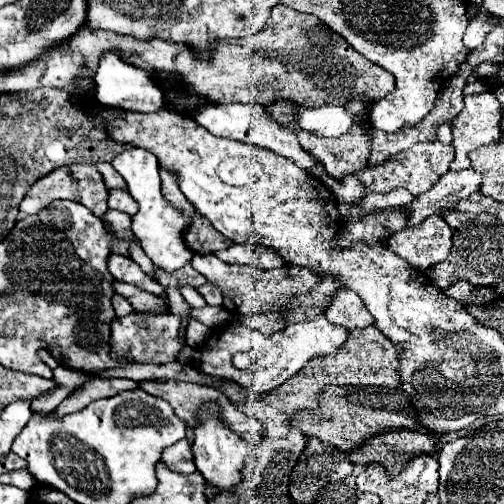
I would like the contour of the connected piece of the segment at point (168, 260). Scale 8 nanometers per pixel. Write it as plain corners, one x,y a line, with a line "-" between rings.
133,147
114,157
112,165
124,178
130,195
140,205
138,213
132,219
132,229
134,229
136,237
140,239
140,245
146,251
146,255
150,255
152,263
160,265
160,268
165,271
175,271
182,268
186,261
192,259
192,251
186,249
184,239
182,239
182,231
186,229
188,219
178,209
168,205
168,201
164,201
159,163
156,156
143,148

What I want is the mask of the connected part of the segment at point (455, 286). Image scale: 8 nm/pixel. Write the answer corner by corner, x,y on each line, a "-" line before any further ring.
458,280
447,288
445,294
463,305
471,305
474,301
473,288
474,285
469,281

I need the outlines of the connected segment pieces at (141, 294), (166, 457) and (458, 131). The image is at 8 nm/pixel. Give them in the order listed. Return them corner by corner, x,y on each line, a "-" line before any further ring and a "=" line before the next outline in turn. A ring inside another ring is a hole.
116,281
114,291
120,293
122,297
126,297
126,299
132,303
132,307
134,307
136,311
142,311
142,313
146,313
146,311
168,313
168,303
166,303
162,297
152,295
152,293
148,293
148,291
142,291
142,289
134,287
134,285
=
186,439
176,441
174,445
166,447
162,451
162,461
178,473
192,473
194,471
194,463
192,463
192,451
=
482,93
464,97
464,109
456,115
452,123
454,133
454,149
456,159
452,161
452,169
468,169
470,159
468,153
482,145
490,145
500,141
500,103
494,93

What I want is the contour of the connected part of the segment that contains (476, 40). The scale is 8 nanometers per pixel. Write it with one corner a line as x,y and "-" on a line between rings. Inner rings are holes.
478,7
478,15
476,15
476,19
468,25
468,29
466,29
466,35
464,35
464,47
472,53
482,41
484,41
484,37
488,35
488,11
486,9
482,9
482,7

